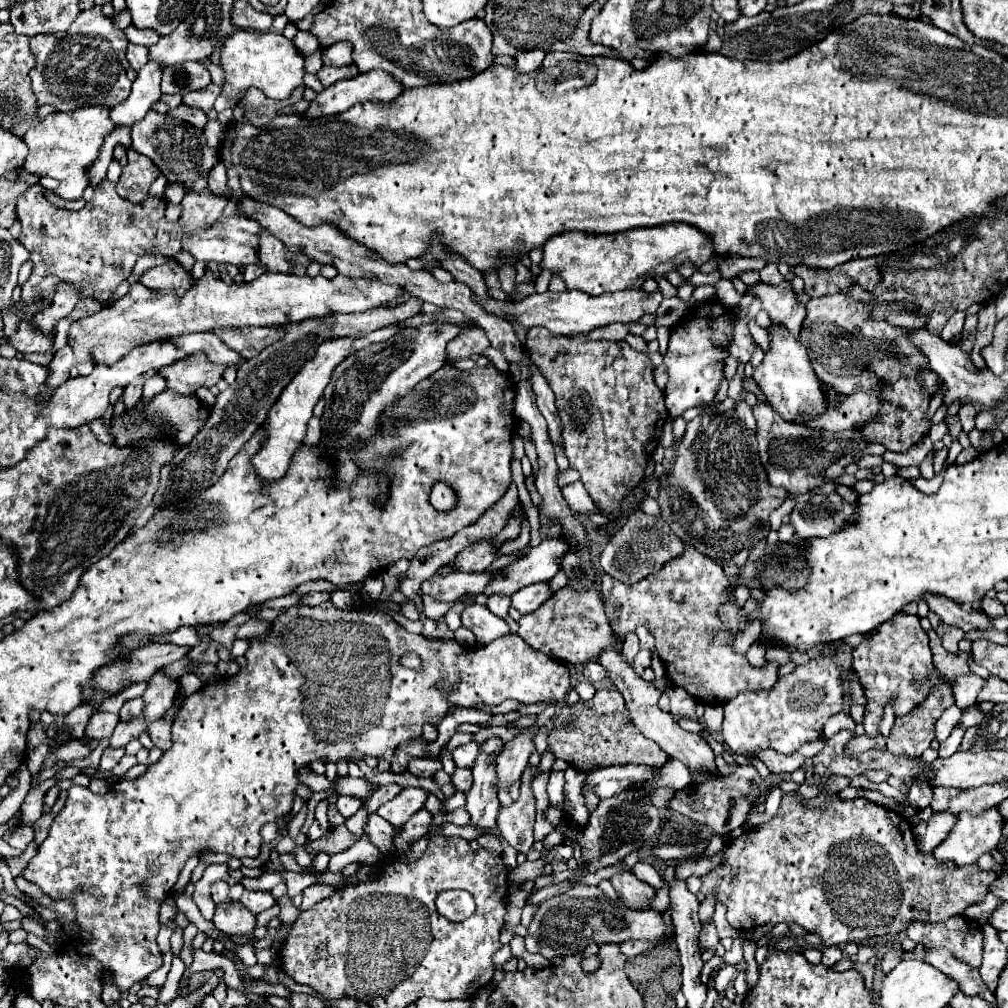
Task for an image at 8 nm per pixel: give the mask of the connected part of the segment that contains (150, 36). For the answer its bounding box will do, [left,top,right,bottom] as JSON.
[124,25,160,47]

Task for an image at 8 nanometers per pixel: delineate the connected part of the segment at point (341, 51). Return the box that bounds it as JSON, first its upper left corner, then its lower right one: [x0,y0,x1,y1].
[322,41,352,67]

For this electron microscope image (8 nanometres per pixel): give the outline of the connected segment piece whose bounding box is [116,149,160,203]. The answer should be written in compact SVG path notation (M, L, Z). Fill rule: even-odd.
M128 149L128 167L122 171L116 183L116 191L134 203L144 201L148 197L150 183L158 177L158 173L160 169L156 169L148 157L136 153L134 149Z

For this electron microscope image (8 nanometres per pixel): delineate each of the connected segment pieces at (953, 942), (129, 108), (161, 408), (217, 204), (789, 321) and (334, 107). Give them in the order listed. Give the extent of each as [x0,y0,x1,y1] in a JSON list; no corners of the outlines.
[[908,915,982,969],[110,61,162,127],[110,393,210,451],[180,173,228,233],[752,281,806,337],[302,71,404,117]]

